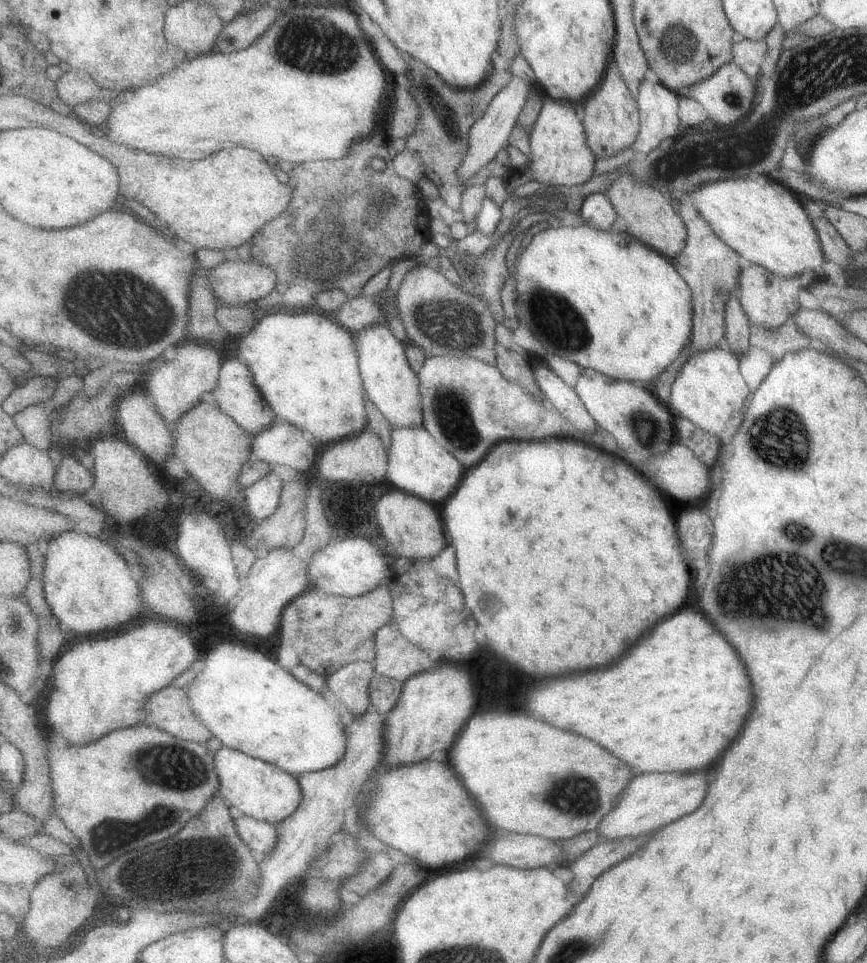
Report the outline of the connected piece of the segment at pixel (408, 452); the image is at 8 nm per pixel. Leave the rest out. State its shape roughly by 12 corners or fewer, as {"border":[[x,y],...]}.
{"border":[[423,428],[393,430],[389,482],[443,504],[465,478]]}

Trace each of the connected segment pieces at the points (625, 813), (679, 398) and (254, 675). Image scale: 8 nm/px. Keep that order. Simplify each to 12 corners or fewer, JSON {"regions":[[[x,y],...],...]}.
{"regions":[[[705,772],[641,774],[597,832],[639,838],[699,808]],[[727,348],[689,356],[669,404],[717,436],[749,386]],[[251,646],[191,684],[225,746],[291,776],[347,756],[347,716]]]}

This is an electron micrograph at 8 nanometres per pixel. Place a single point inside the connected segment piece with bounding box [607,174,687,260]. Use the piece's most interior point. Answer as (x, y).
(649, 217)

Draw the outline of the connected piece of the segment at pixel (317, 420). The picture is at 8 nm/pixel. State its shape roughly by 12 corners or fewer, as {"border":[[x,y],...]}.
{"border":[[319,312],[239,340],[261,394],[313,440],[369,428],[355,334]]}

